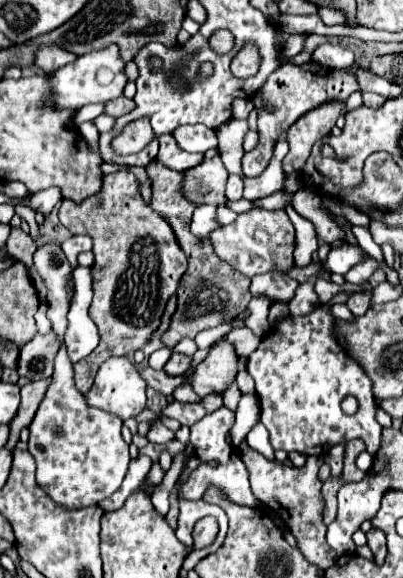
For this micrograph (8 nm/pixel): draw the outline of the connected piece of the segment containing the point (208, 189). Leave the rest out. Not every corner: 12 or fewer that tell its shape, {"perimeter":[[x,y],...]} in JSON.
{"perimeter":[[216,155],[186,171],[196,205],[224,205],[228,171]]}

